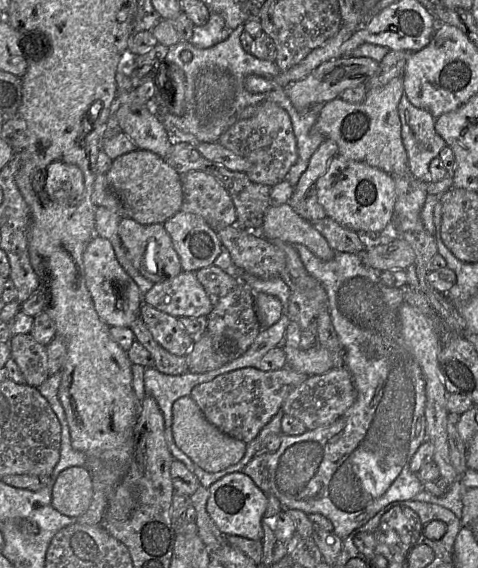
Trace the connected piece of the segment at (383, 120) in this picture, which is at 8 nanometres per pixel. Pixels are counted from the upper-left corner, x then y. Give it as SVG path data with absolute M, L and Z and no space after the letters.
M397 76L384 86L369 89L360 103L349 103L341 98L328 101L322 105L314 124L315 130L322 133L325 140L336 143L339 156L365 162L394 178L411 177L398 114L398 104L403 95L403 79Z

